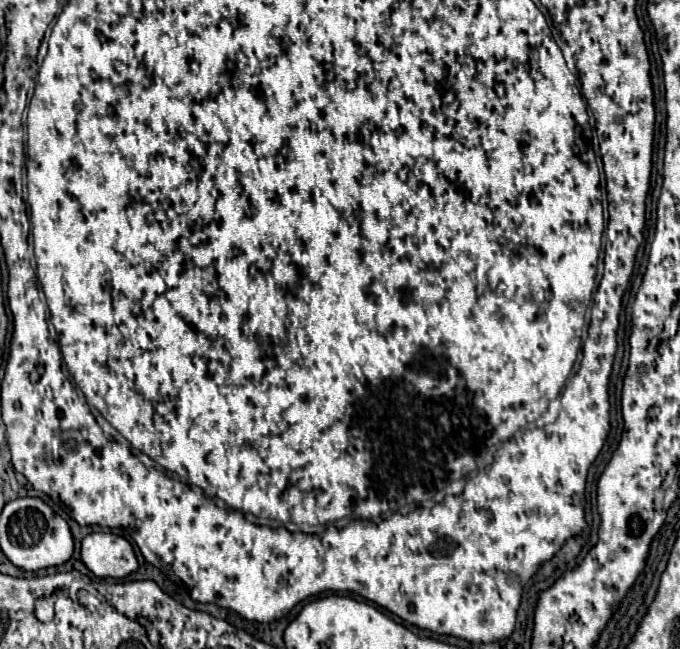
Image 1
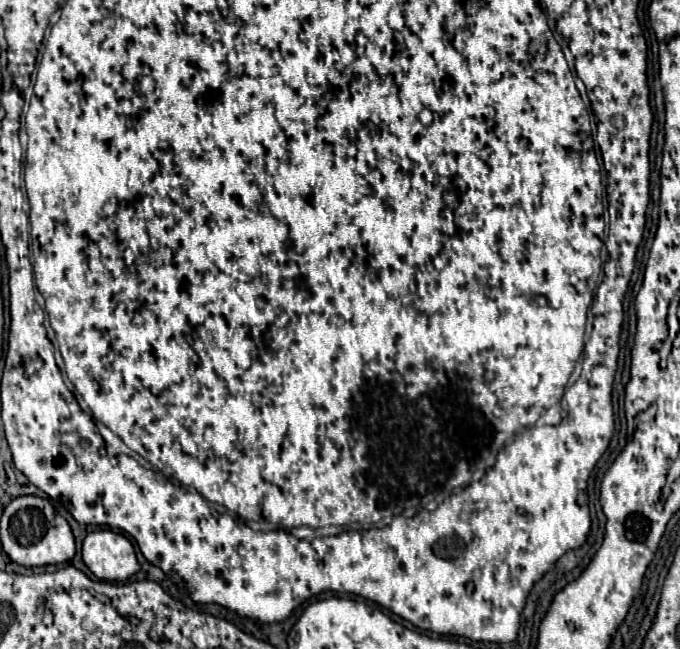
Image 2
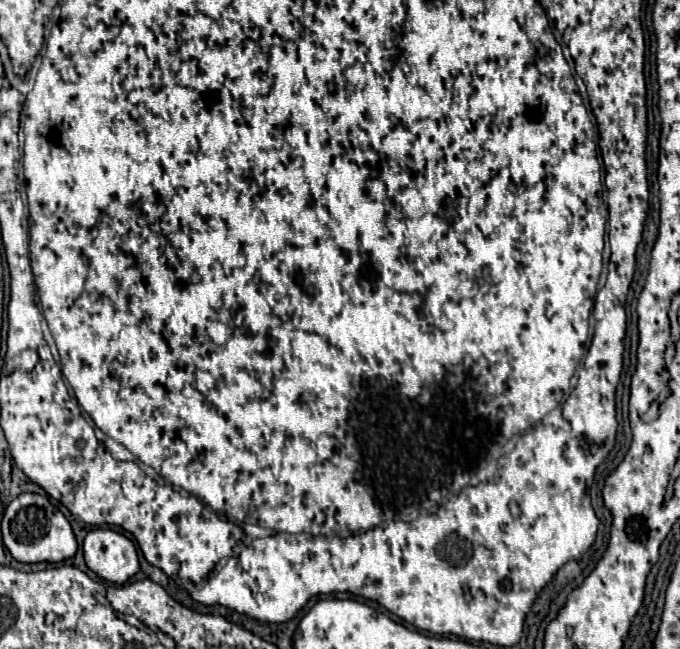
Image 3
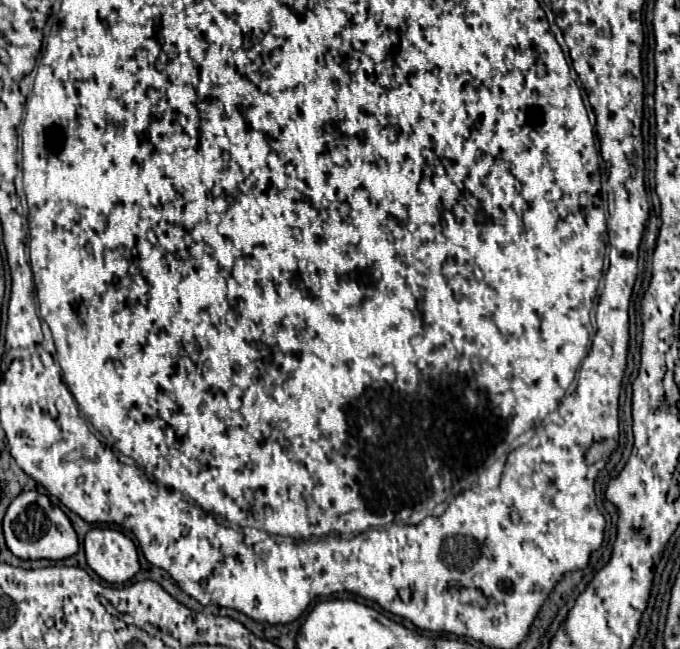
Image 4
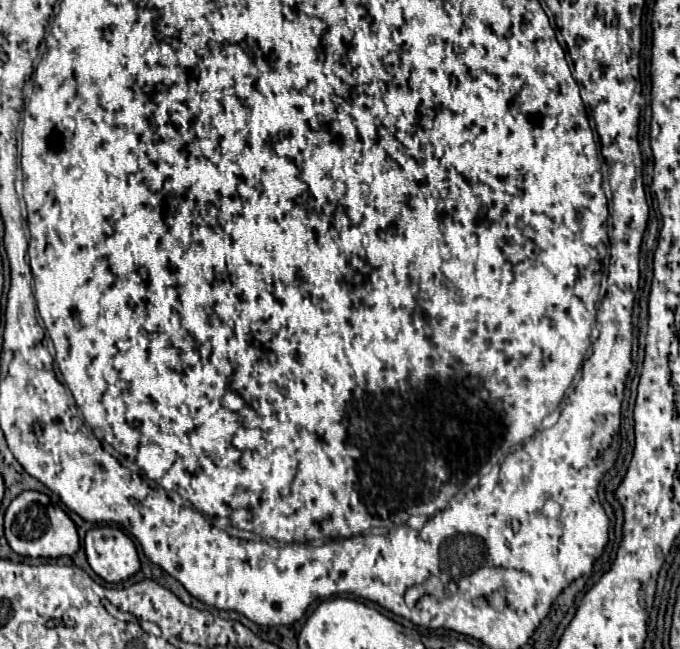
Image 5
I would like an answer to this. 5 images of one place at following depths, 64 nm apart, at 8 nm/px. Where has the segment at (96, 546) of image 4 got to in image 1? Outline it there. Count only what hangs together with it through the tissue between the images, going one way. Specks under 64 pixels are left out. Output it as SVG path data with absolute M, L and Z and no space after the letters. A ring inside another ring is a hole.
M112 532L88 534L82 540L82 562L98 578L124 578L138 570L132 544Z

